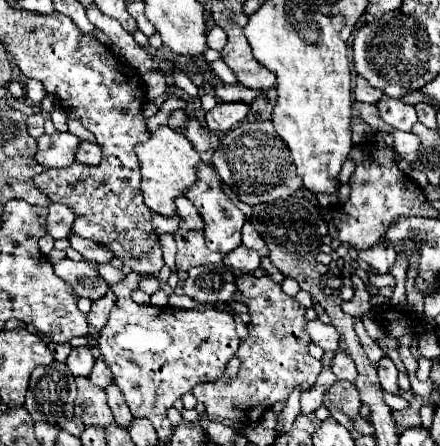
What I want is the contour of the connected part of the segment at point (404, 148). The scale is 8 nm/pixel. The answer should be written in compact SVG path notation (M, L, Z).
M392 130L390 134L394 138L394 148L400 154L400 158L414 162L416 152L420 148L420 138L414 132L400 132L400 130Z

